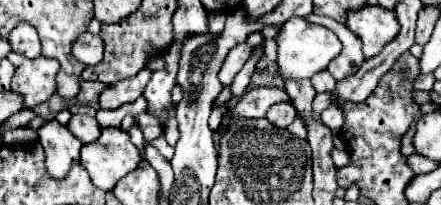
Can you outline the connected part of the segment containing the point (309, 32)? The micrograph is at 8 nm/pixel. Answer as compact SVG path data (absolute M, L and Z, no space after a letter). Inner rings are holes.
M293 17L283 25L283 29L277 35L277 45L279 45L277 65L279 65L279 75L283 79L313 77L315 73L325 71L331 59L335 59L341 53L341 41L331 29L317 23L309 23L299 17Z

